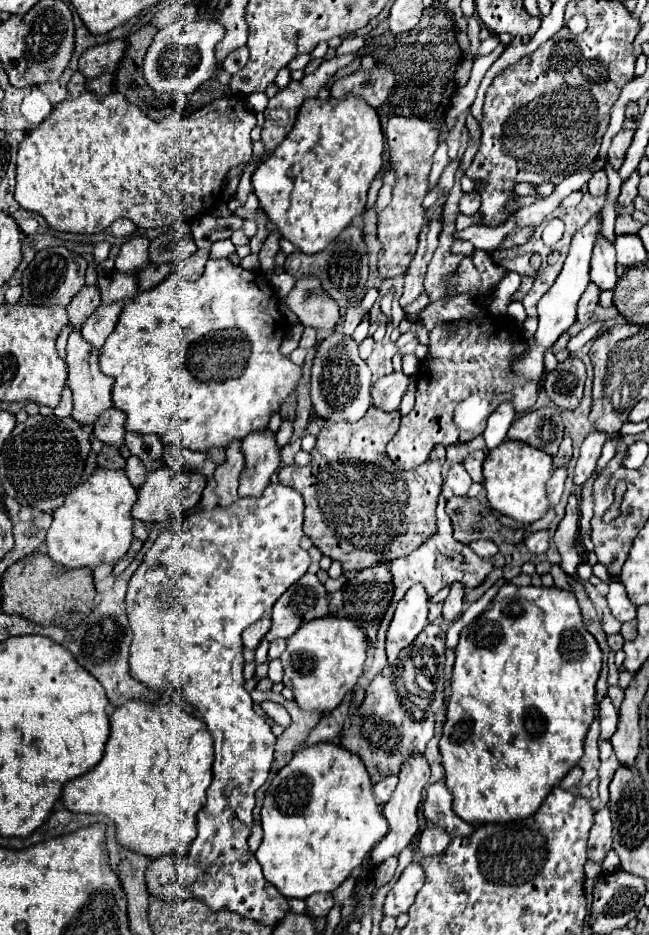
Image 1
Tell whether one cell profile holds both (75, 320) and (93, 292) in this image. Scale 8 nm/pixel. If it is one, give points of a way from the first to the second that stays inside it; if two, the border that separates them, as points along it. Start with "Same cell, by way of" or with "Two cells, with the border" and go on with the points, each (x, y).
Same cell, by way of (82, 304)

